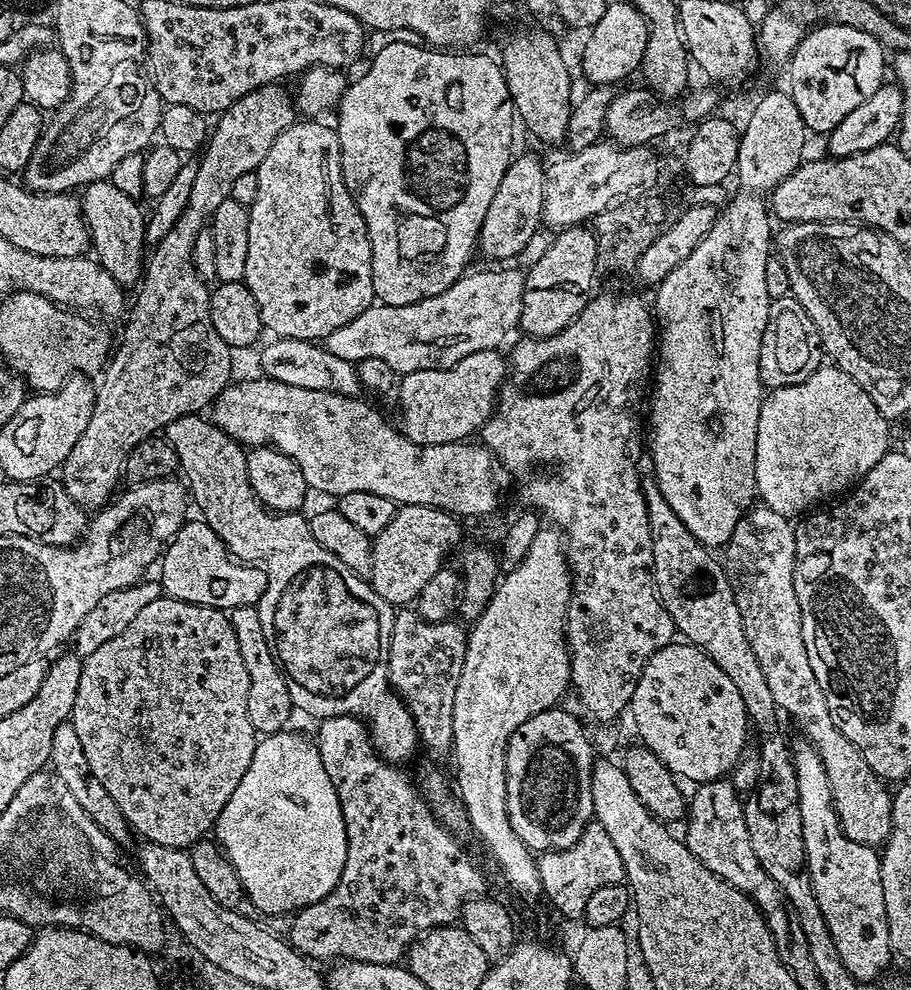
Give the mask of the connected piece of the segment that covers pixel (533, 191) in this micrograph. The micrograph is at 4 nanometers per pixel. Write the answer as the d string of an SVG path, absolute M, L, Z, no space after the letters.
M517 155L502 174L502 186L486 210L486 218L480 227L478 241L479 255L489 256L492 260L516 258L534 232L541 227L543 214L543 184L545 165L536 156Z

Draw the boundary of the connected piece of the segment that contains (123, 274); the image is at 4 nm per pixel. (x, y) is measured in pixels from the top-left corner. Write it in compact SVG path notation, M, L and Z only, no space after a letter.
M111 179L96 180L94 183L87 185L82 192L82 203L84 205L84 220L88 224L90 233L90 244L98 257L99 264L120 285L135 285L141 279L142 273L146 267L146 241L144 237L146 212L139 208L137 201L131 196L127 196L118 186L112 184Z

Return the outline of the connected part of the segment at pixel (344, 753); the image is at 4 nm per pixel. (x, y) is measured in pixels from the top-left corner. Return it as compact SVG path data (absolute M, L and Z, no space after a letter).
M330 716L319 721L320 729L314 735L314 743L318 754L322 758L322 767L326 769L326 775L330 782L334 782L334 790L338 794L338 802L342 806L342 819L346 822L346 866L342 866L342 874L330 894L310 906L299 909L291 917L292 929L286 932L286 939L297 952L307 956L313 962L328 960L327 962L357 960L367 964L394 964L399 965L405 959L406 953L411 948L412 943L420 939L425 932L432 928L442 928L452 926L459 921L460 908L470 899L473 899L485 891L484 876L480 873L480 868L464 853L464 848L459 844L457 837L449 832L440 819L432 813L432 807L424 799L421 789L412 785L412 780L403 772L403 767L395 763L383 760L376 753L376 747L372 745L372 739L368 736L368 729L363 720L354 716Z

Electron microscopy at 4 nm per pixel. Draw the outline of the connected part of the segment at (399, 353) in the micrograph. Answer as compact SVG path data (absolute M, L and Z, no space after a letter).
M517 267L508 268L500 272L496 270L480 270L478 272L469 271L457 279L446 290L440 294L432 295L430 298L420 299L418 302L408 303L406 306L390 306L389 304L375 303L371 307L363 311L358 318L352 320L350 323L339 327L338 330L332 331L324 339L325 348L330 350L332 354L338 356L338 358L344 358L347 361L356 363L362 358L379 358L384 362L389 363L390 368L397 372L397 375L408 375L410 373L417 372L418 370L428 369L446 369L452 365L456 365L462 360L462 358L469 357L470 354L477 353L478 350L497 349L504 338L513 330L517 329L520 323L521 310L522 310L522 294L524 293L525 273Z

